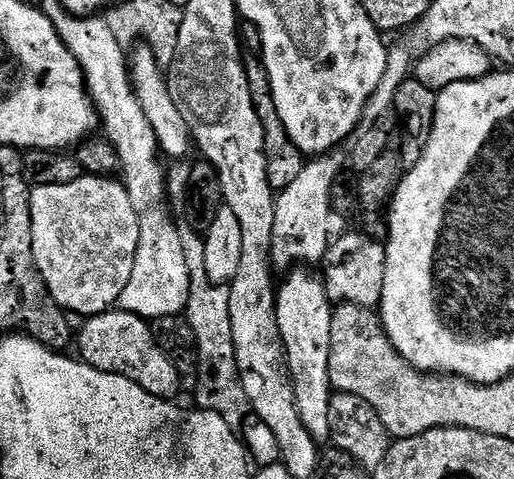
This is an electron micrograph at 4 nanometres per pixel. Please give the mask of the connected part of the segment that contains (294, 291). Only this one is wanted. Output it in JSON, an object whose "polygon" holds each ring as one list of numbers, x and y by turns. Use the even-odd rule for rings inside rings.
{"polygon":[[298,266,293,269,285,277,286,280,281,281,280,287,277,289,276,295,278,298,278,325,280,326,280,334,282,335,282,341,286,347,286,361,290,367,290,377,294,383,294,393,296,394,296,406,300,410,300,422,304,422,304,430,308,430,308,434,312,434,312,438,319,442,329,441,330,438,330,397,332,395,332,389,330,386,330,347,332,346,332,318,334,317,334,308,332,307,331,300,326,293,326,285,323,283,323,277,316,274,313,276,313,271,307,270,305,267]]}

